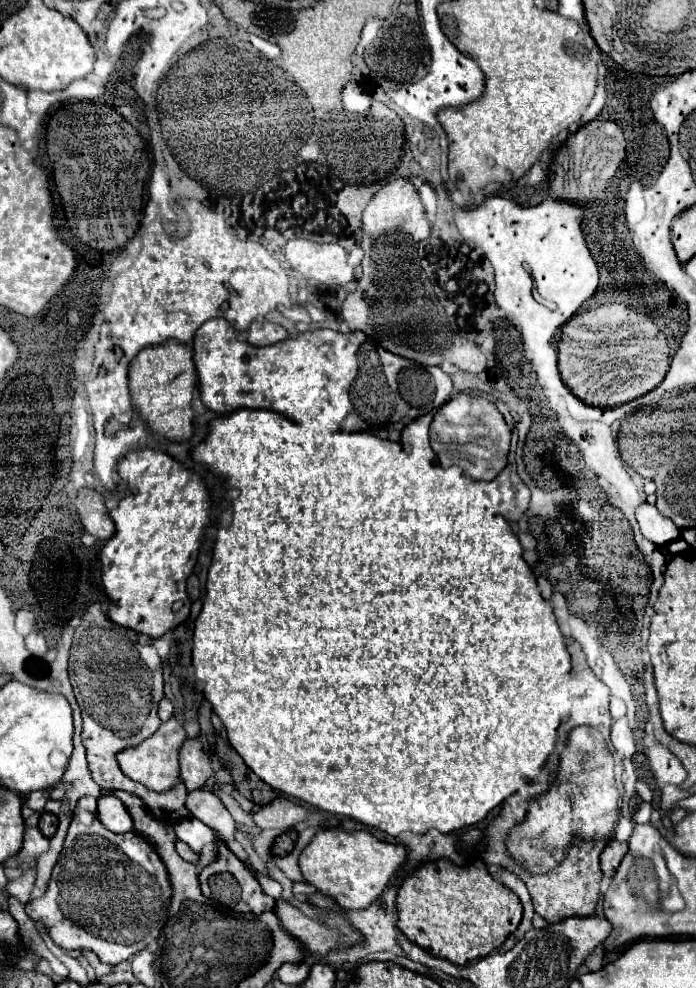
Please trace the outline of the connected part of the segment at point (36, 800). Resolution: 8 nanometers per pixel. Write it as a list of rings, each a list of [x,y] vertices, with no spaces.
[[[34,791],[32,795],[22,799],[22,807],[28,807],[32,811],[42,811],[48,801],[48,791]]]

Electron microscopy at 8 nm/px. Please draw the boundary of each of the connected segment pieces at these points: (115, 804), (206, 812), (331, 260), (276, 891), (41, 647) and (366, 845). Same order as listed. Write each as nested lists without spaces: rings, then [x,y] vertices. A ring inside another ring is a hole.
[[[98,797],[98,819],[112,833],[134,831],[134,821],[116,797]]]
[[[196,789],[196,791],[188,793],[186,807],[188,807],[188,811],[190,811],[192,817],[200,819],[204,825],[208,825],[210,829],[218,831],[220,837],[222,837],[222,841],[228,847],[232,847],[232,853],[236,853],[244,863],[250,865],[248,855],[244,853],[242,845],[234,839],[236,821],[230,817],[230,813],[222,805],[222,801],[212,791],[200,791],[200,789]]]
[[[296,237],[286,245],[286,259],[304,279],[314,279],[324,285],[344,285],[354,279],[346,249],[336,243],[312,243]]]
[[[256,871],[256,875],[258,875],[258,879],[260,879],[260,885],[264,893],[273,897],[275,900],[281,898],[282,887],[278,882],[273,879],[268,879],[268,877],[264,877],[264,875],[260,875],[258,871]]]
[[[32,631],[28,637],[26,637],[26,647],[36,655],[36,657],[44,657],[44,653],[48,651],[48,645],[46,645],[46,639],[40,631]]]
[[[320,829],[300,855],[300,871],[320,893],[332,897],[344,911],[366,909],[378,899],[392,879],[392,873],[406,861],[408,849],[402,843],[378,841],[368,831]]]

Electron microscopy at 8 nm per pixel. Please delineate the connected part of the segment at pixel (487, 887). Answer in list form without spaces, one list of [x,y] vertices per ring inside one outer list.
[[[442,859],[436,865],[426,863],[420,867],[412,877],[404,881],[404,885],[398,889],[396,897],[396,909],[398,909],[398,929],[416,945],[426,949],[428,953],[448,959],[454,965],[468,965],[472,961],[478,961],[490,951],[498,949],[510,933],[516,931],[520,919],[522,919],[522,903],[508,887],[498,883],[486,869],[486,863],[482,859],[468,863],[464,867],[456,867],[450,861]]]

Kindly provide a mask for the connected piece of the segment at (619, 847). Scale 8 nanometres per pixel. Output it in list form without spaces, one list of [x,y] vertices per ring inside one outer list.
[[[610,839],[606,849],[600,855],[600,865],[602,865],[602,873],[606,877],[612,877],[622,861],[622,857],[628,851],[628,843],[626,841],[618,841],[618,839]]]

